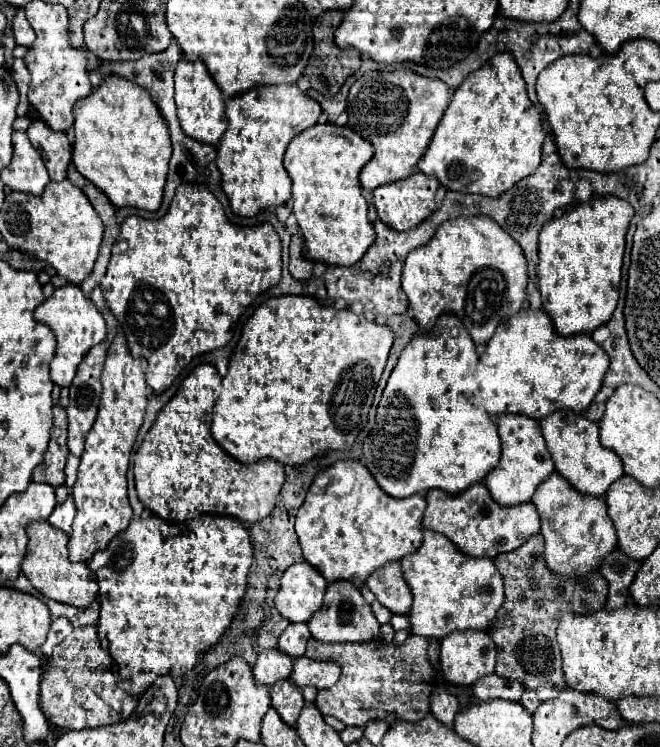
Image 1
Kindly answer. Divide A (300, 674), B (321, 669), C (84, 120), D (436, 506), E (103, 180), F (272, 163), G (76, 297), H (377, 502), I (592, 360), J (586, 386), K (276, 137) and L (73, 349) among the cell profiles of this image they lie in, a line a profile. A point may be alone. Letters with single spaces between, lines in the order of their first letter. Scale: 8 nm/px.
A B
C E
D
F K
G L
H
I J

